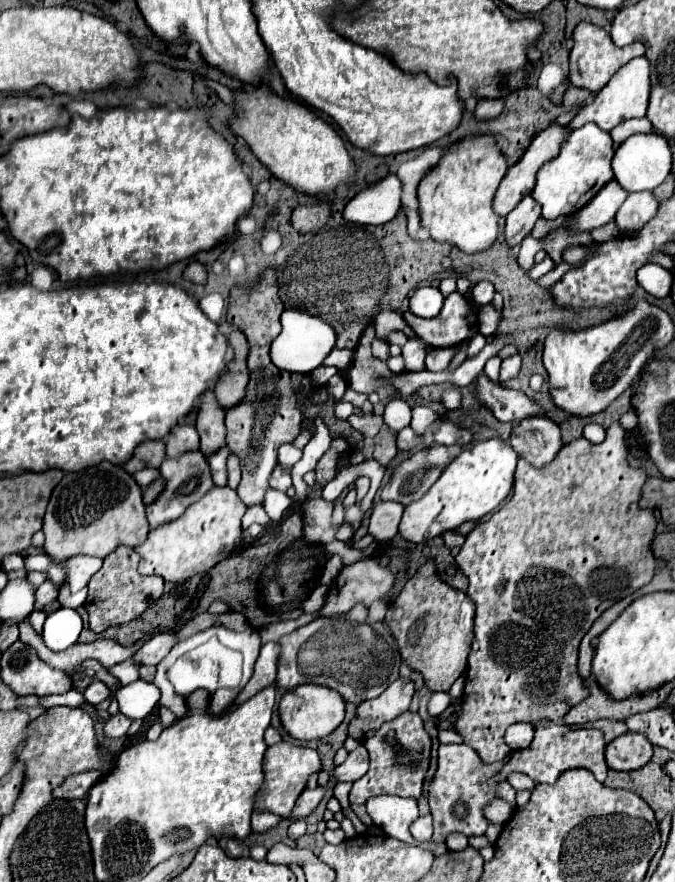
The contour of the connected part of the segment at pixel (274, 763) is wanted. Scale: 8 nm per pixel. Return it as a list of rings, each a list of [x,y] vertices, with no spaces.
[[[278,742],[274,746],[270,746],[266,750],[264,756],[264,770],[266,770],[266,780],[262,790],[256,796],[254,806],[258,806],[260,810],[270,810],[282,818],[288,818],[298,796],[302,794],[302,790],[306,788],[306,780],[310,774],[318,772],[322,768],[320,764],[320,756],[316,750],[312,748],[302,748],[302,746],[294,746],[290,742]]]

